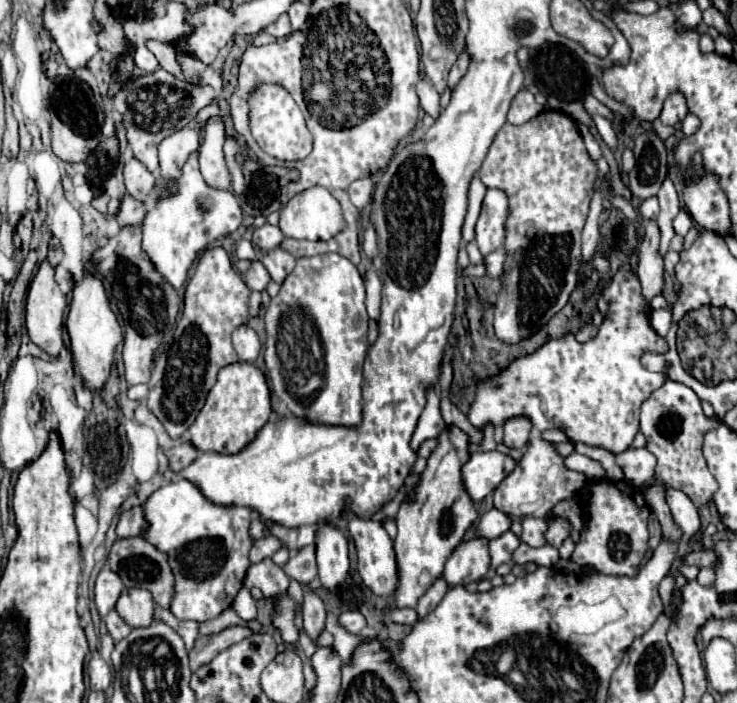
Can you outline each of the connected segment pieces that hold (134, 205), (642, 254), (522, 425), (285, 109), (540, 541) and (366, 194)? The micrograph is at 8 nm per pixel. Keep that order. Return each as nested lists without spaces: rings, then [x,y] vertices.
[[[125,193],[123,201],[121,201],[121,211],[117,215],[117,221],[119,221],[121,227],[123,225],[135,225],[135,223],[139,225],[143,221],[145,213],[147,213],[147,207],[141,201],[133,199],[129,193]]]
[[[641,219],[641,227],[645,229],[645,239],[639,245],[639,281],[643,287],[643,297],[651,301],[663,289],[663,259],[659,255],[659,225],[651,219]]]
[[[515,417],[515,419],[509,419],[509,421],[503,425],[503,431],[505,431],[503,443],[505,443],[507,447],[523,449],[523,447],[527,445],[527,441],[529,441],[531,423],[529,423],[529,419]]]
[[[279,85],[259,87],[259,91],[255,91],[255,95],[251,95],[249,105],[251,105],[251,111],[249,111],[251,133],[267,155],[277,157],[281,161],[297,161],[297,159],[305,159],[311,153],[313,139],[305,125],[303,113],[299,111],[299,107],[291,99],[291,95],[287,91],[283,91],[283,87],[279,87]]]
[[[523,517],[523,535],[521,535],[521,541],[525,541],[527,545],[543,547],[547,543],[545,531],[547,531],[547,519]]]
[[[359,179],[355,183],[351,183],[349,187],[349,195],[351,195],[351,203],[357,207],[357,209],[363,209],[365,205],[371,203],[371,197],[373,197],[373,181],[371,179]]]

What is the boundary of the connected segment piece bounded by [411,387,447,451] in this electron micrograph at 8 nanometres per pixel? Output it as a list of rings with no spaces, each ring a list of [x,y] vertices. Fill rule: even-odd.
[[[427,387],[427,405],[419,417],[417,429],[411,439],[411,449],[417,451],[421,443],[429,437],[437,437],[441,431],[445,431],[445,421],[441,417],[441,397],[435,387]]]

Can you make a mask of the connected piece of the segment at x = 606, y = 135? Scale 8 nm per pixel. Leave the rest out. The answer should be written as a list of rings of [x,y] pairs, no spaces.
[[[595,115],[593,121],[595,121],[595,125],[597,125],[597,129],[599,129],[601,137],[603,137],[603,141],[607,143],[607,147],[609,147],[611,151],[615,151],[615,149],[617,149],[617,135],[615,135],[615,129],[613,129],[611,121],[607,121],[607,119],[601,117],[601,115]]]

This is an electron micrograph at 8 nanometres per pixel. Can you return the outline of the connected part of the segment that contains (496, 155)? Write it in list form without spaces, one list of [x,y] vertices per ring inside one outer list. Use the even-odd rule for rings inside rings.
[[[543,111],[519,127],[505,123],[477,175],[485,187],[503,189],[509,197],[511,215],[505,225],[505,249],[509,251],[509,257],[501,277],[505,305],[495,309],[495,335],[499,341],[515,345],[545,327],[551,317],[567,305],[575,289],[577,271],[581,265],[581,231],[589,213],[593,181],[597,179],[597,163],[589,157],[583,137],[569,115],[559,111]]]

